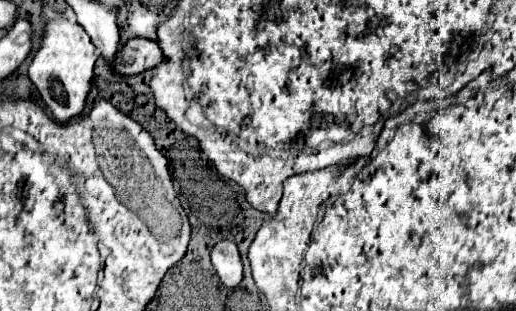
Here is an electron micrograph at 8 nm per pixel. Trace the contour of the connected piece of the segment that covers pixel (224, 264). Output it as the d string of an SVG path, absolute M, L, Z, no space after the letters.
M223 240L213 246L211 262L227 288L237 288L243 280L243 262L239 258L239 250L233 242Z

